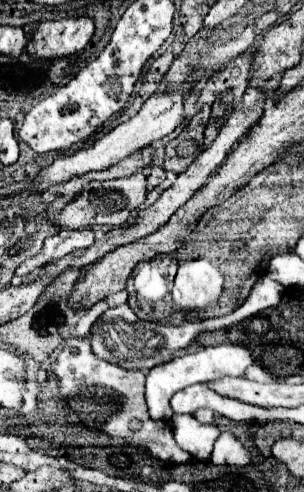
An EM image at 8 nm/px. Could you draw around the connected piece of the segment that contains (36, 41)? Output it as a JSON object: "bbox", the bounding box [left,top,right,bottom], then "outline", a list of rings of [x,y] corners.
{"bbox":[26,16,94,60],"outline":[[[88,16],[40,22],[30,38],[26,52],[36,60],[54,60],[80,52],[94,34],[94,22]]]}

